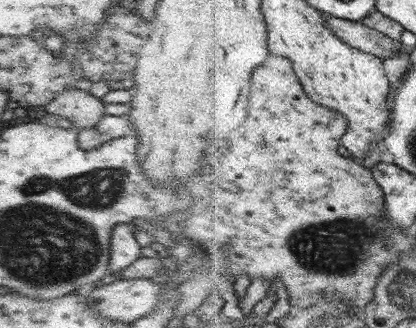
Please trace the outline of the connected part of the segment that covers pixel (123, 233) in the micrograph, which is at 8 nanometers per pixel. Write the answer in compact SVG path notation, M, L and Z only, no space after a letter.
M118 223L111 231L110 273L118 274L141 257L141 246L136 240L132 227L133 225L129 223Z

